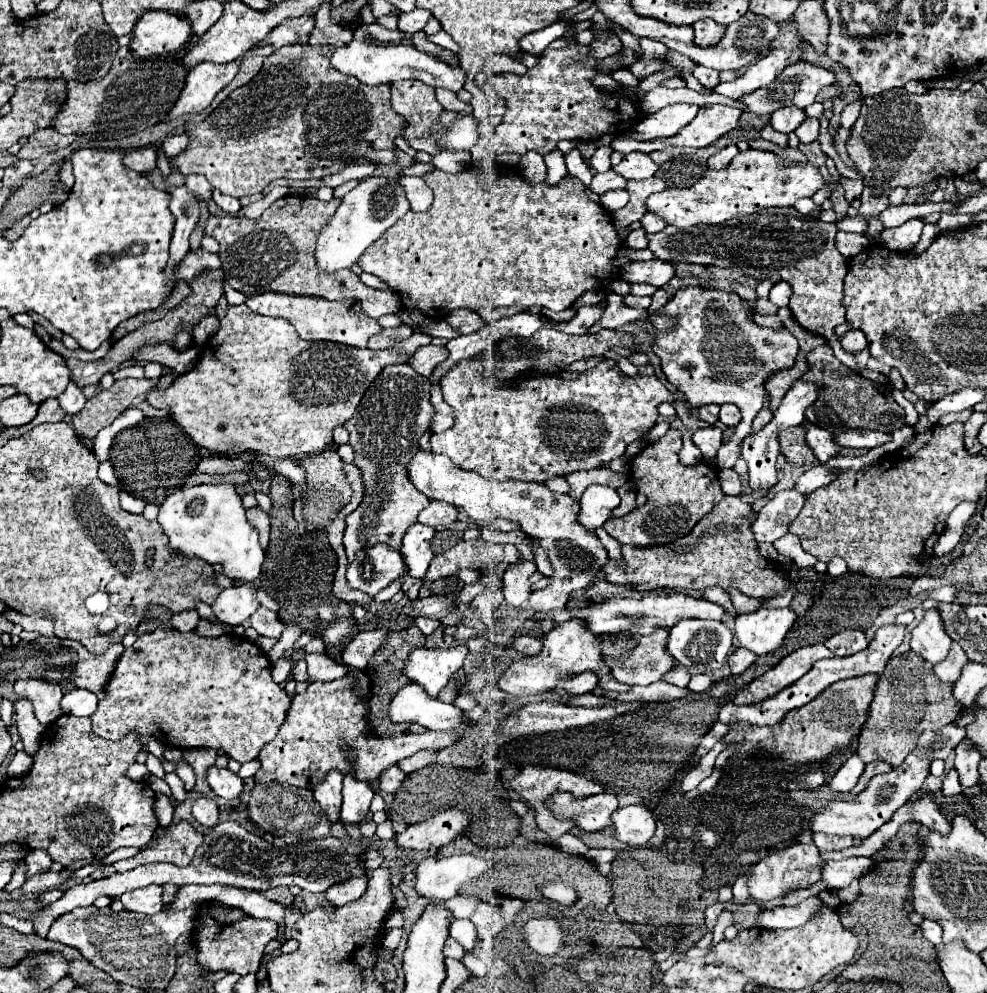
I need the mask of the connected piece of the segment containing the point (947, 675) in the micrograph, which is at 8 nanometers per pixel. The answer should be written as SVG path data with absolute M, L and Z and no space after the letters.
M952 642L952 648L948 652L948 656L934 666L934 674L942 680L942 682L948 682L948 684L954 684L958 678L960 678L960 672L962 668L968 664L968 658L964 654L964 650Z

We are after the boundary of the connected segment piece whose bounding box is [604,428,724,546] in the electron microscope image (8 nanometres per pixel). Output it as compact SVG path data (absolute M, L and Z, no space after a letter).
M668 430L660 440L648 444L636 458L630 462L630 482L636 486L636 492L646 496L646 504L634 508L622 518L610 518L604 528L620 544L650 546L650 544L668 544L686 536L694 524L712 512L712 508L724 500L718 468L712 464L698 462L684 466L678 460L678 450L682 450L682 432Z

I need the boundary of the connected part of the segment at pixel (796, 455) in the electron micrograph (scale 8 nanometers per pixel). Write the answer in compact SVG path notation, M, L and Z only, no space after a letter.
M792 426L780 434L780 452L794 462L796 466L806 466L814 462L814 454L810 446L804 442L804 428L802 426Z

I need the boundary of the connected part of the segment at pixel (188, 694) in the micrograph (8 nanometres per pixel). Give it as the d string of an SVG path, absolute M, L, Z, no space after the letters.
M150 606L148 612L146 612L146 616L158 620L158 628L152 630L152 632L142 634L130 648L126 648L126 650L122 652L122 658L120 658L120 662L118 662L118 666L116 666L116 670L114 670L110 682L108 682L108 696L106 696L104 700L100 700L100 712L96 712L96 714L92 716L92 732L96 732L98 736L102 736L102 738L106 738L106 740L120 740L120 738L122 738L124 734L128 734L130 730L138 730L138 734L150 734L150 736L158 738L164 746L172 746L172 748L214 748L214 750L226 752L230 758L238 760L240 764L254 760L254 758L258 756L260 748L276 736L276 732L278 732L280 724L284 722L286 712L288 712L288 708L290 708L290 698L288 698L288 694L286 694L284 688L282 688L280 684L276 684L276 682L272 680L272 676L270 676L270 668L268 668L268 666L270 666L270 660L266 658L264 650L258 648L254 642L248 642L246 638L240 638L240 636L236 636L236 634L222 634L222 636L218 636L218 638L204 638L204 636L196 634L196 630L178 632L178 630L166 626L166 624L170 622L170 618L172 618L172 612L166 610L164 606Z

